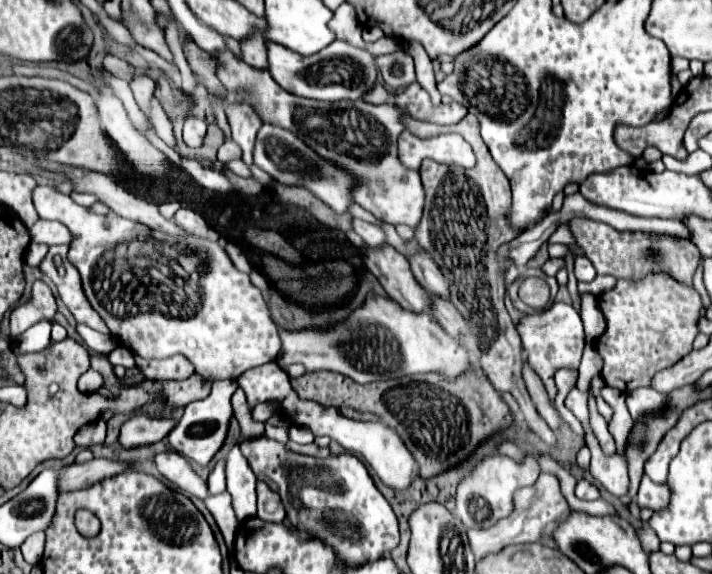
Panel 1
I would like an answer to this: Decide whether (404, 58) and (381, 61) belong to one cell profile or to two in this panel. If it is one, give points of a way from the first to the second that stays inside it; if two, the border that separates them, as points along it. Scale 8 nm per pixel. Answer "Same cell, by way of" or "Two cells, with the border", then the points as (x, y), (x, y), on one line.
Same cell, by way of (393, 56)

